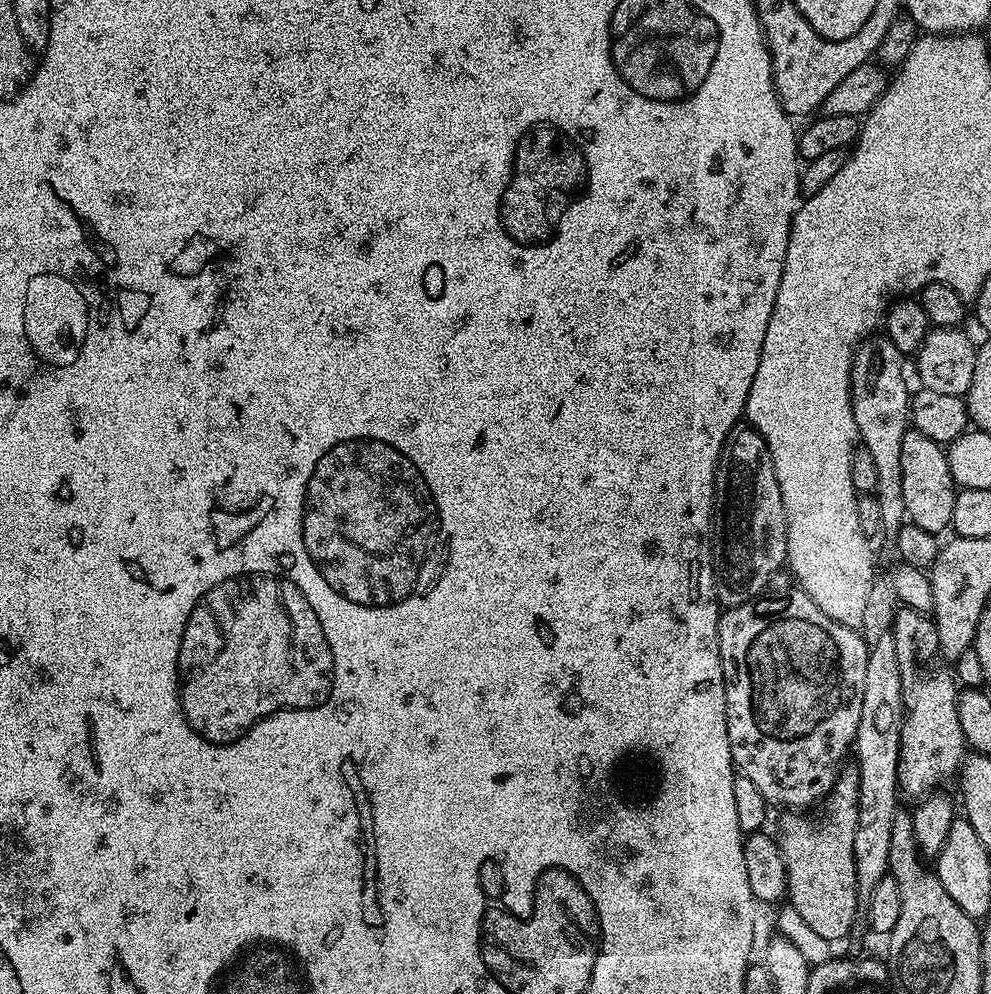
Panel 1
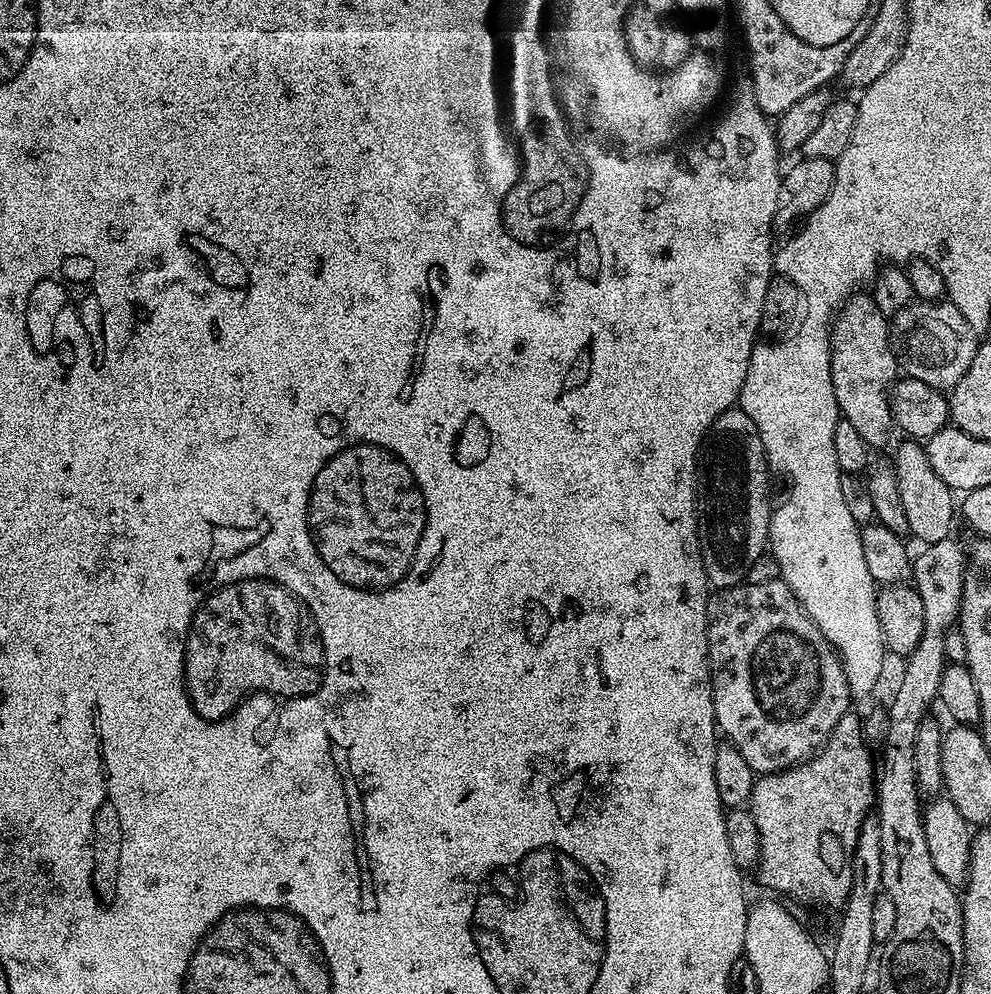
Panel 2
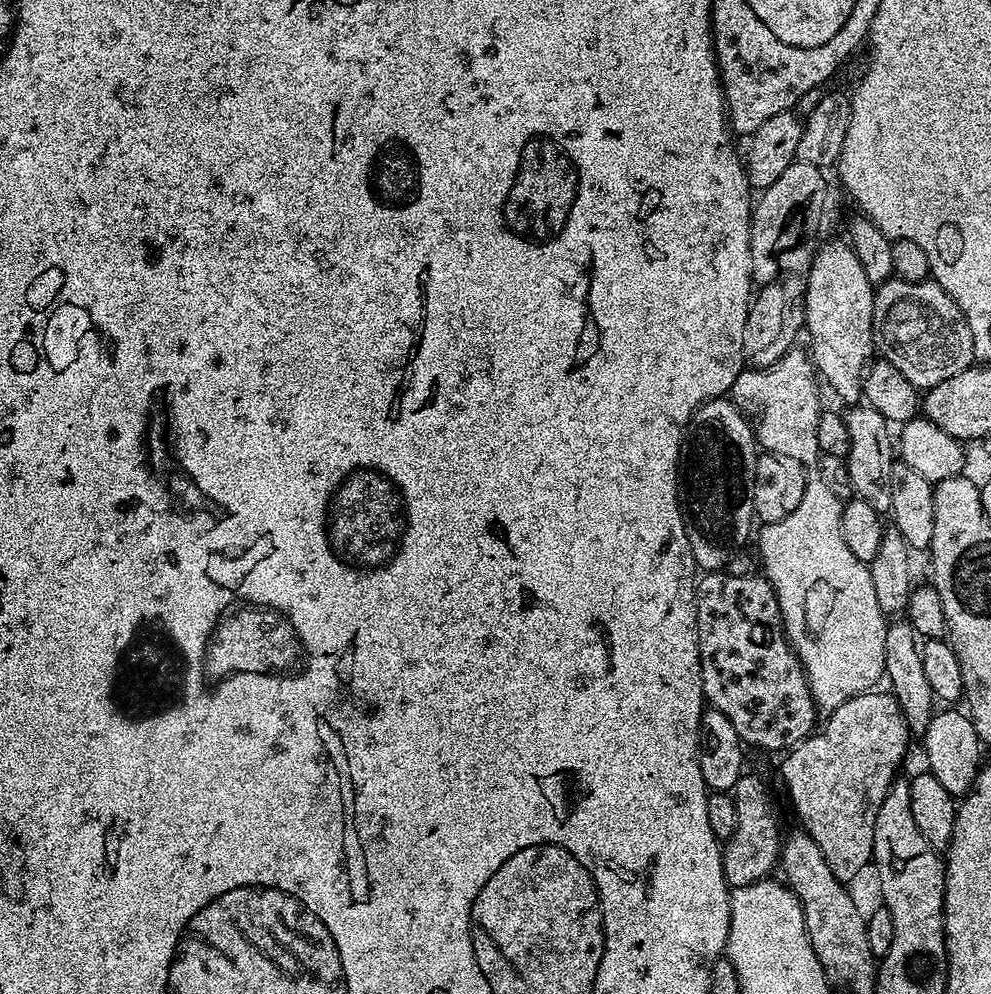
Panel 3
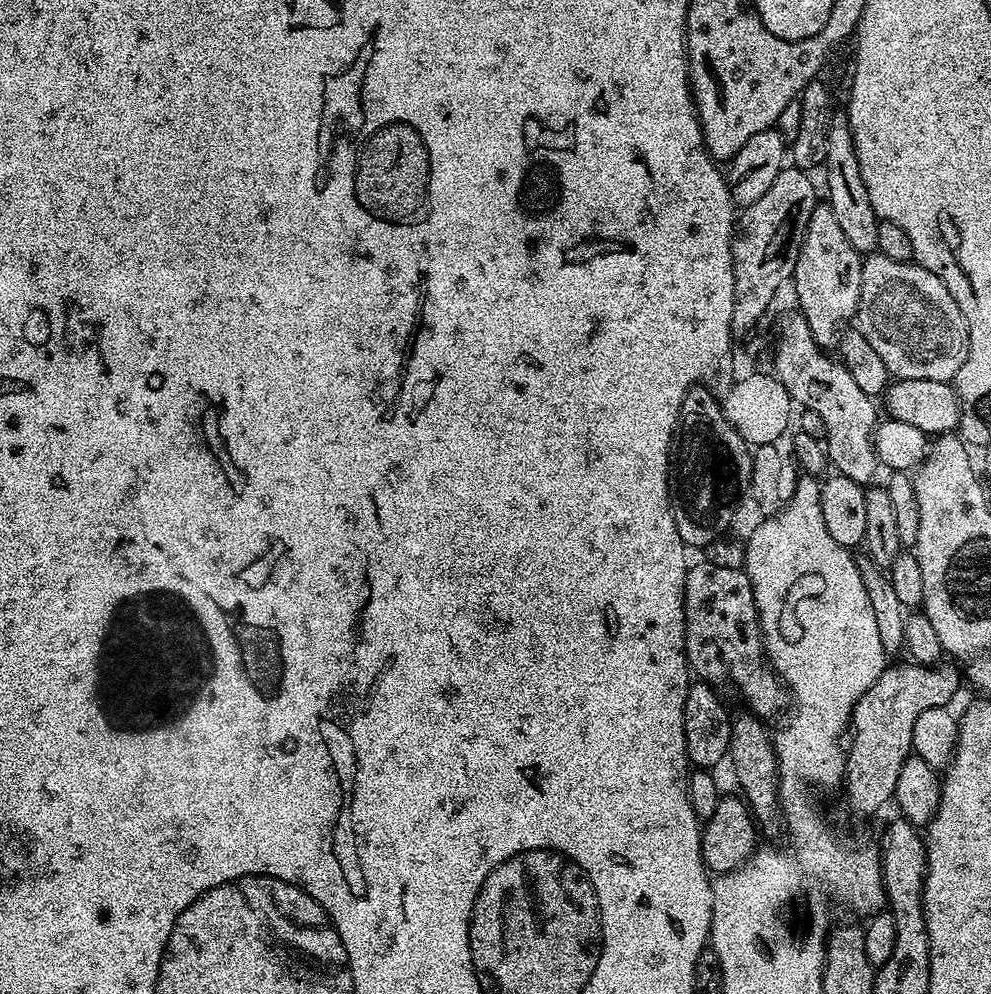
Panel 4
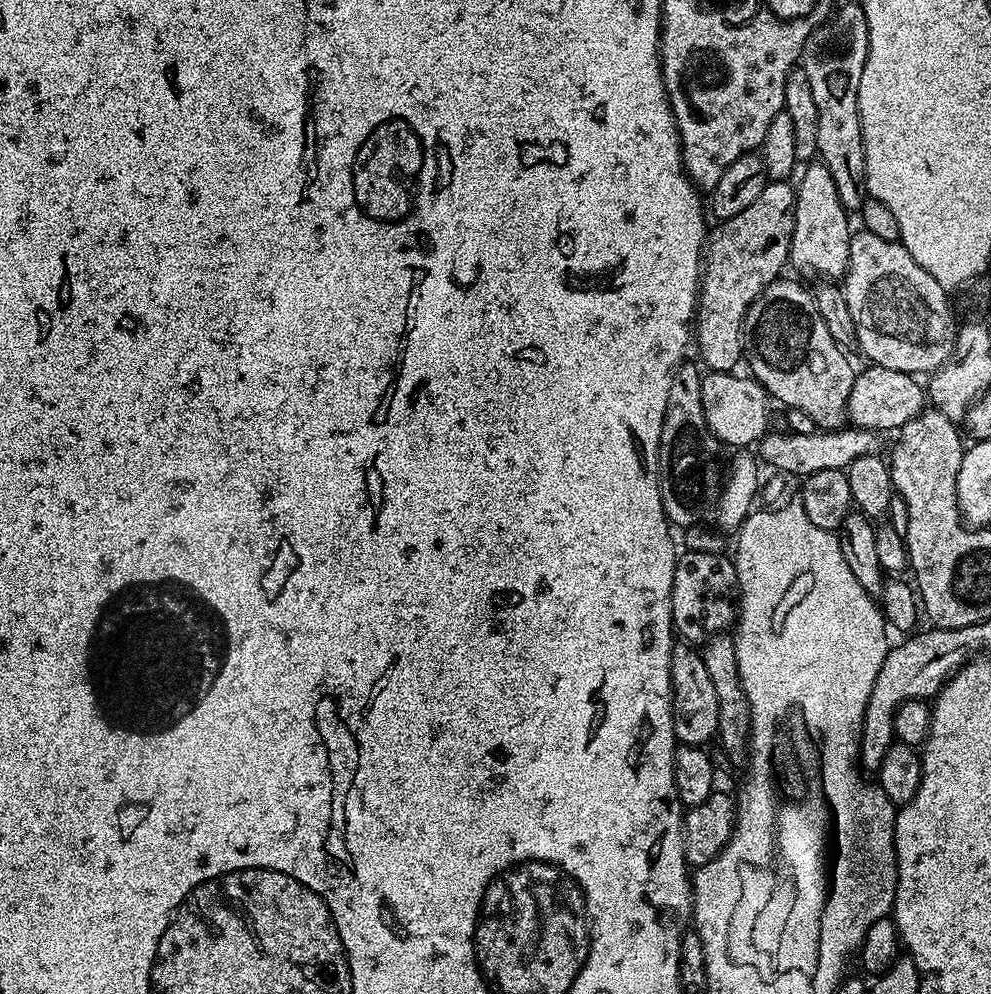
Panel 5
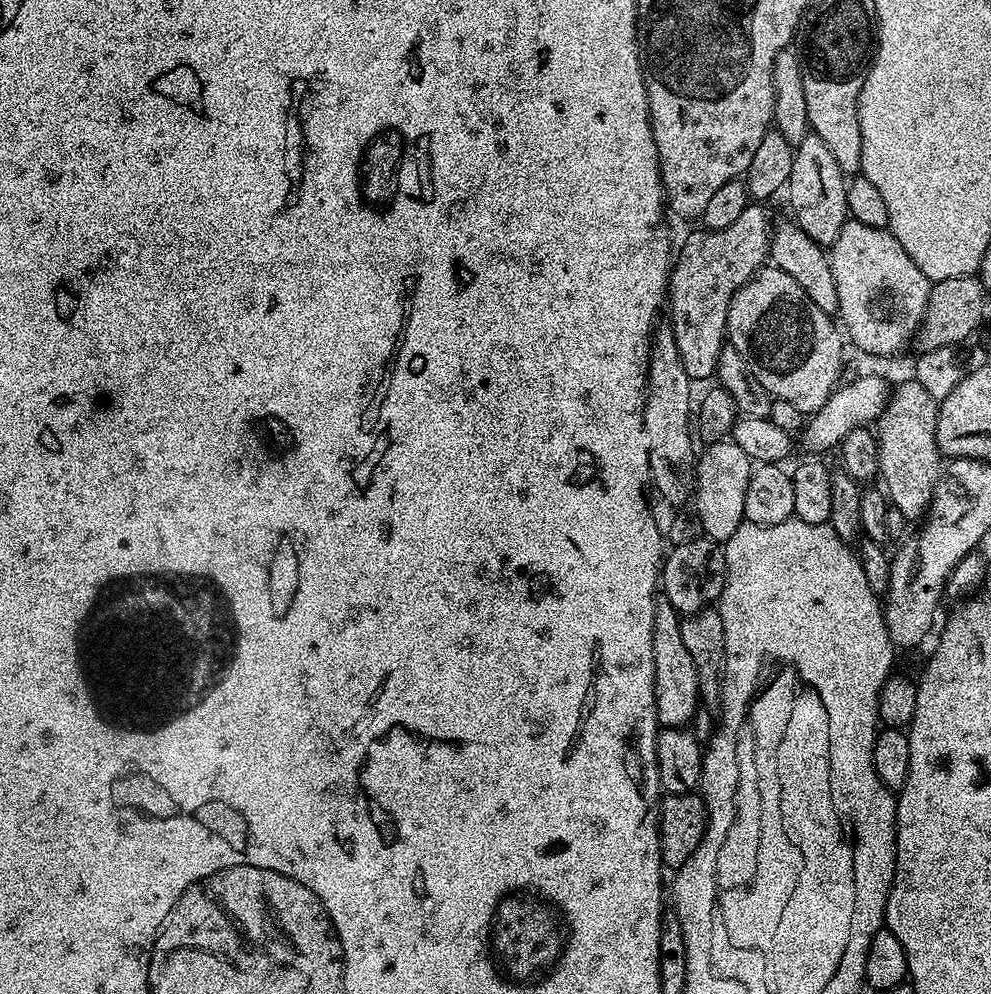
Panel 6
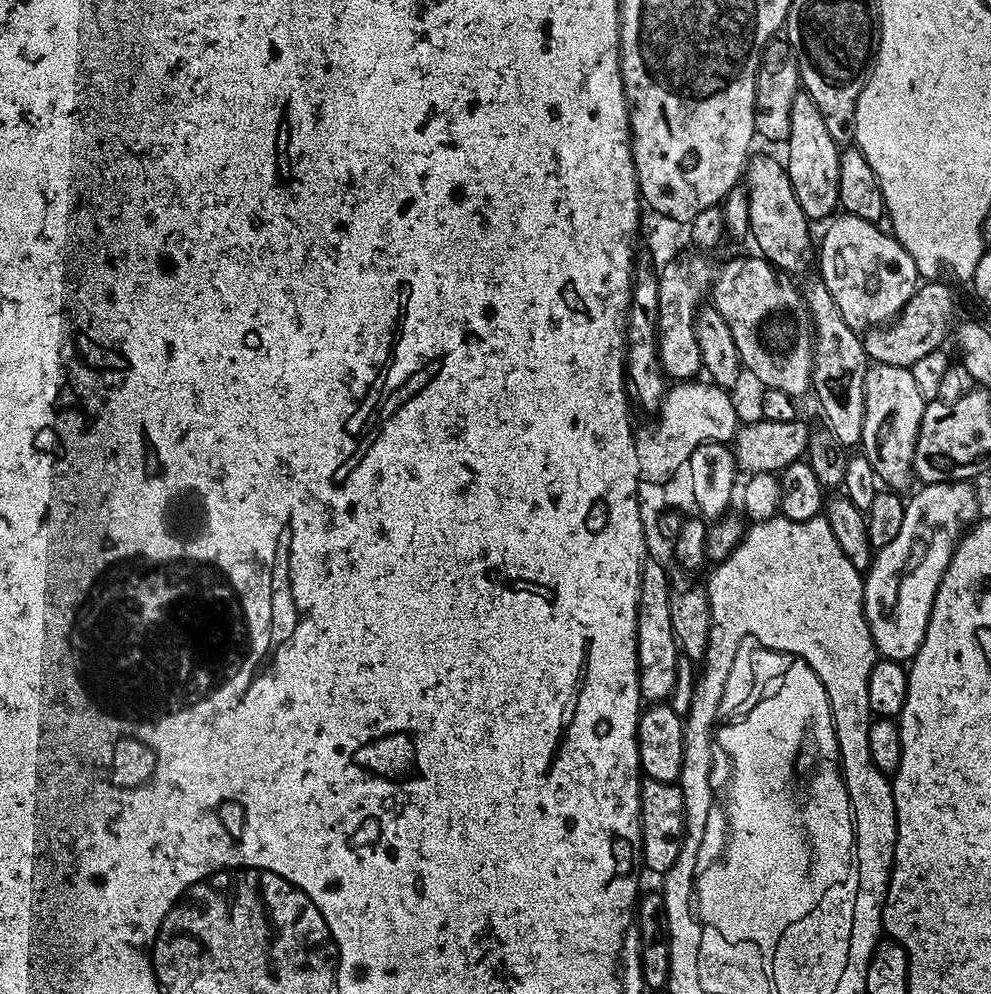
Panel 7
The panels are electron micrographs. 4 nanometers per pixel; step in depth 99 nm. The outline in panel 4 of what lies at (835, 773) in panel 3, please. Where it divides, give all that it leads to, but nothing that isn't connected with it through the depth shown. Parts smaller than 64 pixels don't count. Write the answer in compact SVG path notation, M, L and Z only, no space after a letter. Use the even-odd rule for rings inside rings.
M907 662L885 666L878 682L862 694L854 706L850 721L850 740L846 748L846 789L848 804L856 812L868 816L894 797L902 762L913 755L911 738L914 722L930 707L947 708L962 684L962 672L955 663L937 662L931 666Z

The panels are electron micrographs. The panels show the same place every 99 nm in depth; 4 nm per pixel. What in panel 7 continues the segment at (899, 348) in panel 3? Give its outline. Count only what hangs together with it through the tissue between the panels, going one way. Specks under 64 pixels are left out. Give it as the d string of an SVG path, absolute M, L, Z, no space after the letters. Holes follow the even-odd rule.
M847 214L837 215L835 220L836 225L825 230L824 241L821 244L819 241L818 244L819 279L824 280L826 290L834 294L834 302L838 310L842 310L842 318L846 318L846 326L857 330L867 330L893 321L910 301L918 287L918 273L914 266L914 258L906 254L906 250L896 241L891 231L884 229L883 232L879 223Z

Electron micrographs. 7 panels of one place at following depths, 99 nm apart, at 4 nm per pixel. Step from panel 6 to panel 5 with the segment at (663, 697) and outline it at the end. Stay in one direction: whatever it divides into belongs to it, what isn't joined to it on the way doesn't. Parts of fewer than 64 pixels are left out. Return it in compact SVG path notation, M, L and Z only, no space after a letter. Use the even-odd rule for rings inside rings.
M687 642L672 645L670 658L670 682L672 683L672 713L674 714L674 734L680 744L708 746L717 739L719 730L719 708L717 692L701 653Z

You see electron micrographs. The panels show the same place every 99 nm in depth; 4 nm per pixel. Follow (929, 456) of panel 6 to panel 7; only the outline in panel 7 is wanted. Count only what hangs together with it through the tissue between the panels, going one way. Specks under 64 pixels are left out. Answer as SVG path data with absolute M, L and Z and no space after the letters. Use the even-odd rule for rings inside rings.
M873 363L864 379L864 421L862 422L862 454L874 466L877 481L885 489L911 489L914 484L912 459L920 433L926 401L914 382L911 367Z

